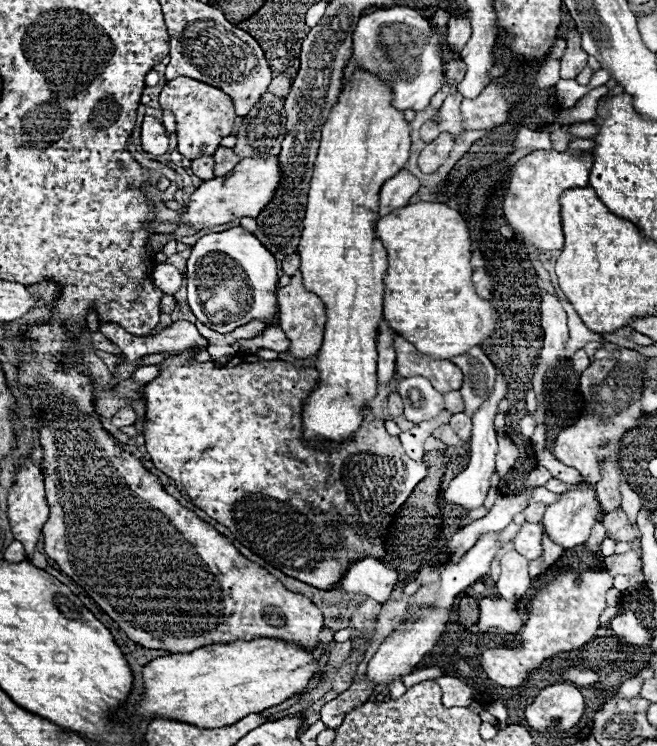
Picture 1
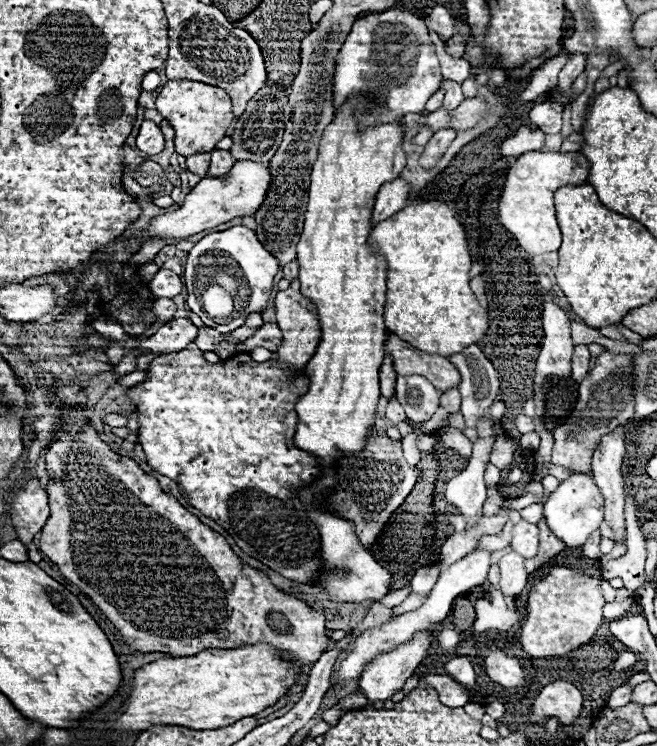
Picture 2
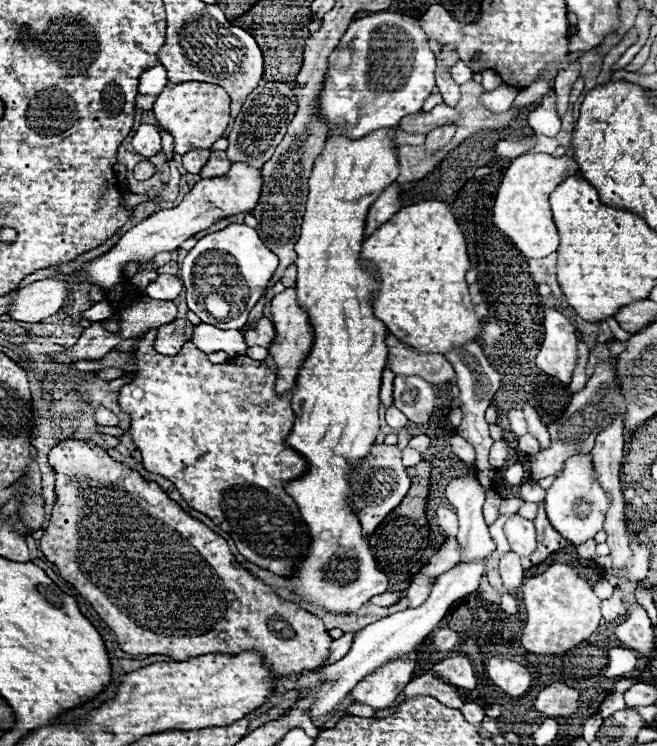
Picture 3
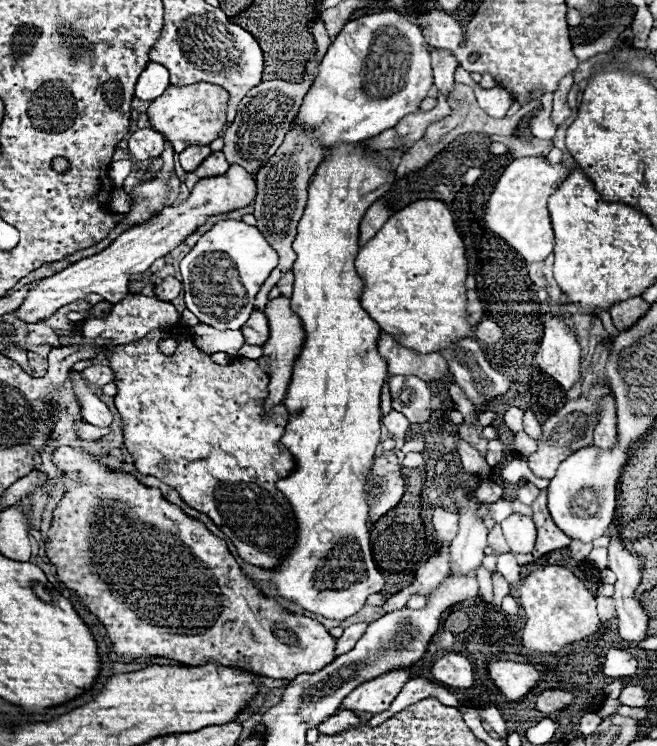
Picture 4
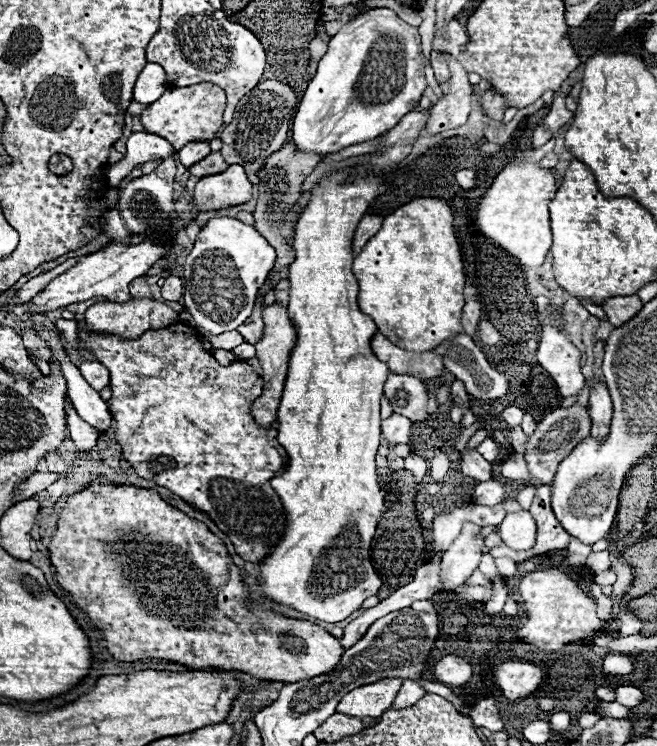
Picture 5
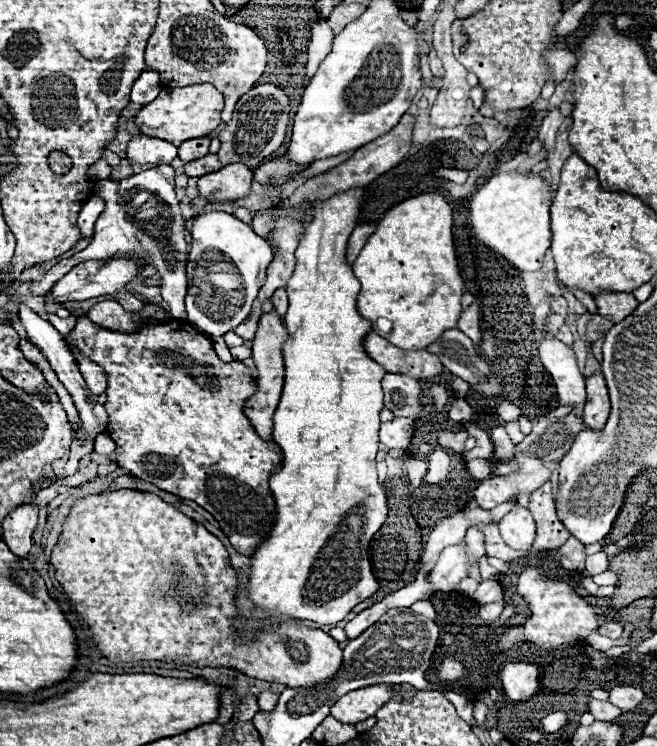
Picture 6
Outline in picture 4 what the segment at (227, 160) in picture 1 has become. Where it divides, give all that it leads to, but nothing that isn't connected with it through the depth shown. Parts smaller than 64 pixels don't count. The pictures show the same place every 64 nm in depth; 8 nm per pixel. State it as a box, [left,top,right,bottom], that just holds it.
[194,152,230,176]

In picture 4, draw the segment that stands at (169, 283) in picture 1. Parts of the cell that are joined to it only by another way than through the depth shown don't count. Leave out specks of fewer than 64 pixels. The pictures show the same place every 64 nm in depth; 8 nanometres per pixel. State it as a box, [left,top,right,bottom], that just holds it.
[158,278,182,302]

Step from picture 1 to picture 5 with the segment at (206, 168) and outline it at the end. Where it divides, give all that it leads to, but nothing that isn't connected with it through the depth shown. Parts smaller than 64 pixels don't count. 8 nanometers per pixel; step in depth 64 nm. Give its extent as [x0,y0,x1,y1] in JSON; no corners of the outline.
[178,142,210,168]

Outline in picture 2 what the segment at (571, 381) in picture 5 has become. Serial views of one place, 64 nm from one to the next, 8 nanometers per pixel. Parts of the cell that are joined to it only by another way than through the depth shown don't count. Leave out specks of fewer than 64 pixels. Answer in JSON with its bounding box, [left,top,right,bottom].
[534,300,572,422]

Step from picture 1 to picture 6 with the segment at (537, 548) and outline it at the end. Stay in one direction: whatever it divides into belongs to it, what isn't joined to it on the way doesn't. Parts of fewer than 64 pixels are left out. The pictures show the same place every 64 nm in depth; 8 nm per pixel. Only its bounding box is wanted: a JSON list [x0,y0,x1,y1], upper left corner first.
[498,506,536,550]

